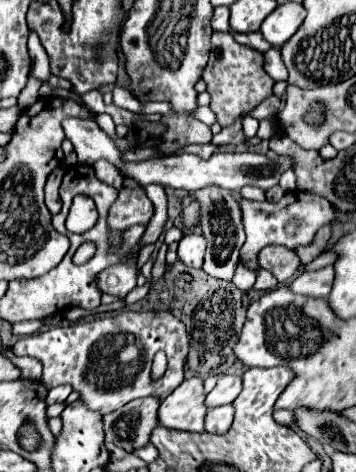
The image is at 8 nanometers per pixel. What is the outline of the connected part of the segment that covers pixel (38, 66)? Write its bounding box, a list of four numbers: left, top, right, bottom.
[29,30,51,82]

